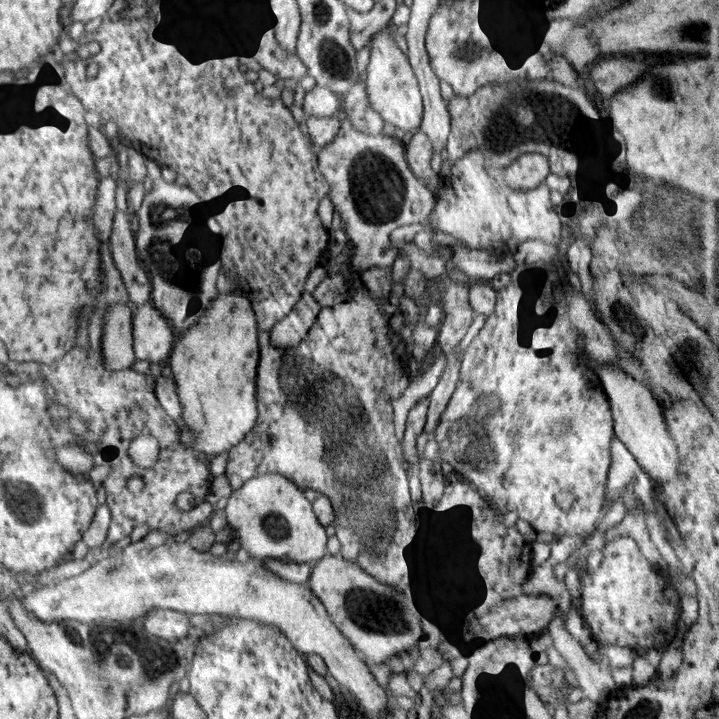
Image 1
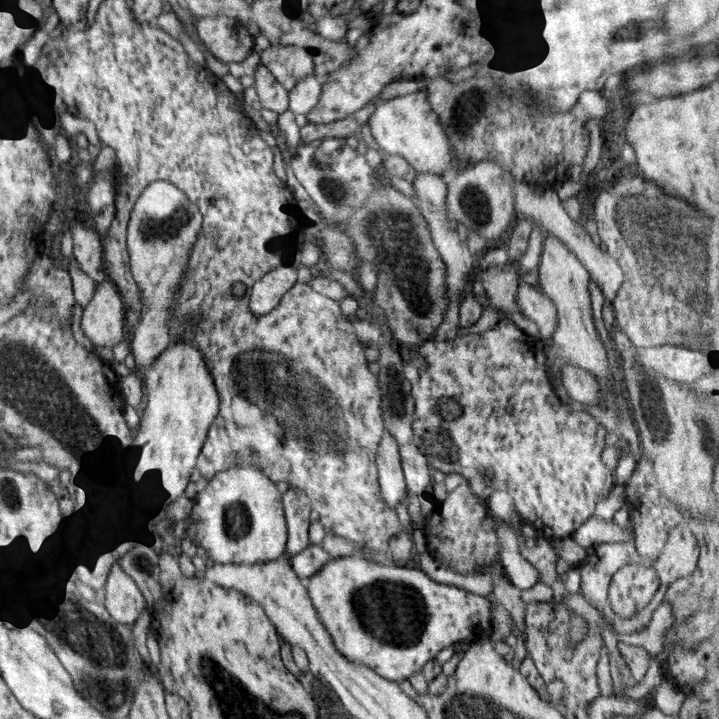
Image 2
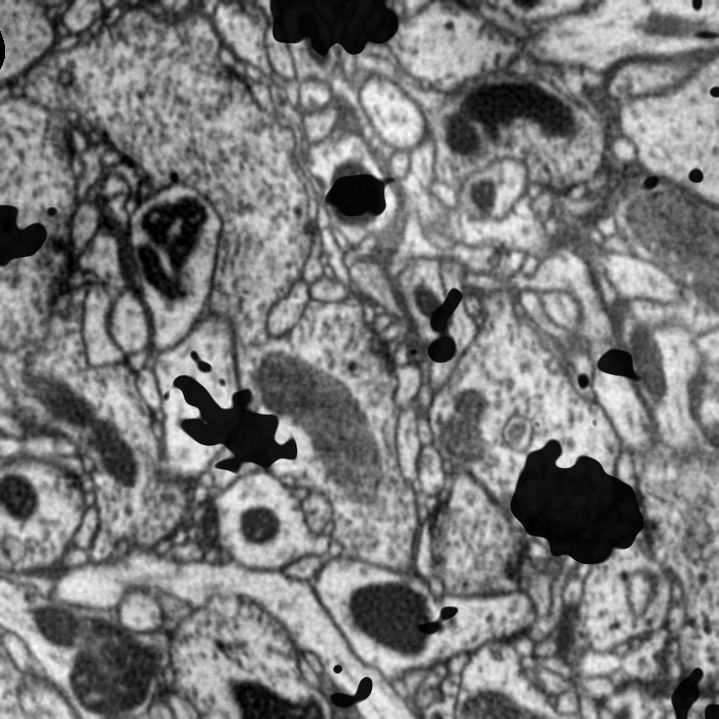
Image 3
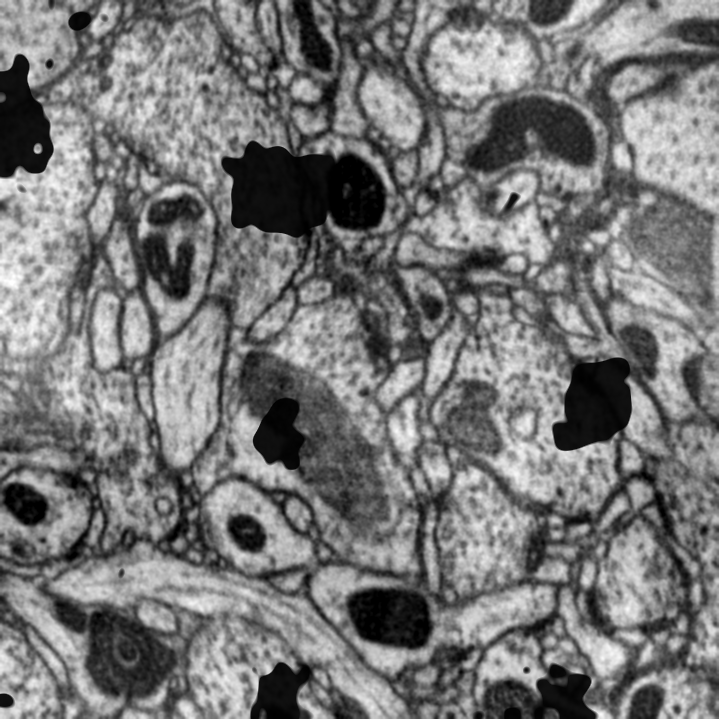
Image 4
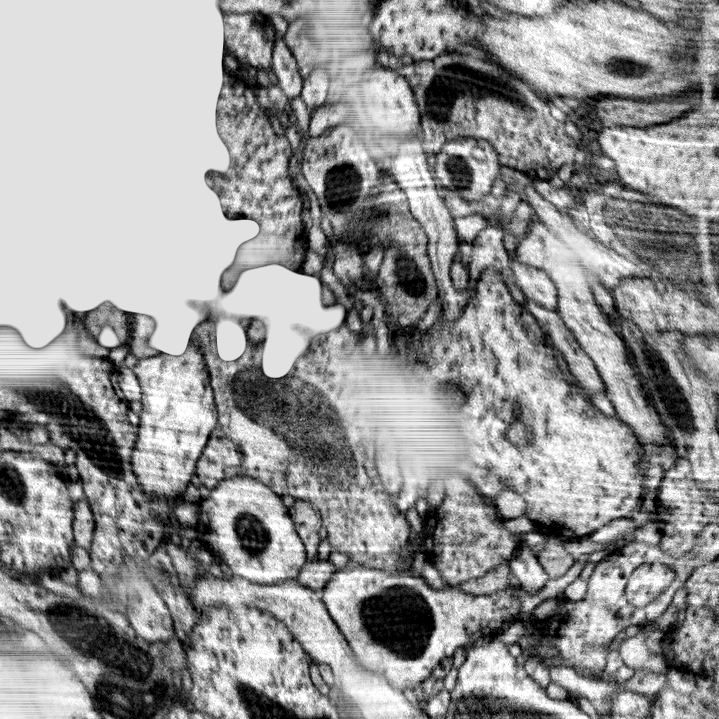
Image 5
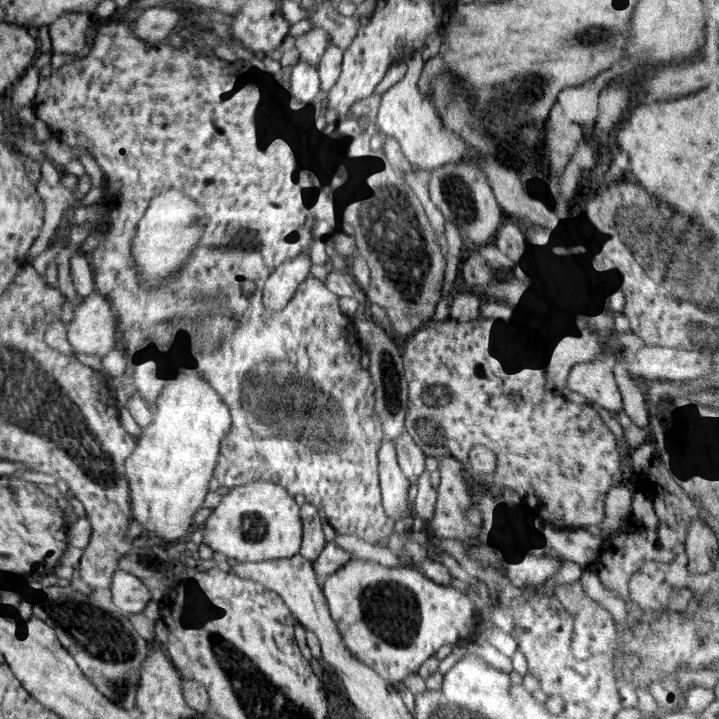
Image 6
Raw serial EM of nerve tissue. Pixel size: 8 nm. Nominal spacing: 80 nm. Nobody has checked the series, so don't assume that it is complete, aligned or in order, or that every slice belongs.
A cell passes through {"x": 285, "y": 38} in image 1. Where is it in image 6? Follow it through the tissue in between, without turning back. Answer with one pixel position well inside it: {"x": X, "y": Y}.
{"x": 305, "y": 83}

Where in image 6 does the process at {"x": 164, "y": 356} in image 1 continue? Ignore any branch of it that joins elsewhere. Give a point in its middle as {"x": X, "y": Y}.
{"x": 92, "y": 330}

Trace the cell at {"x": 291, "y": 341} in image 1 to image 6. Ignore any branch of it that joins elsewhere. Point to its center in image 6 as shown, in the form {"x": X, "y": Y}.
{"x": 288, "y": 277}

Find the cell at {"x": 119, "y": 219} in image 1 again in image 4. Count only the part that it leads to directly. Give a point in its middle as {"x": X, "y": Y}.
{"x": 118, "y": 244}

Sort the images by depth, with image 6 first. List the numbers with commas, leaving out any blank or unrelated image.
6, 2, 5, 3, 4, 1

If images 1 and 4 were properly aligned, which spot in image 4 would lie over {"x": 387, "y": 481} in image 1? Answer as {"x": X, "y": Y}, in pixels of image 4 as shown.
{"x": 380, "y": 469}

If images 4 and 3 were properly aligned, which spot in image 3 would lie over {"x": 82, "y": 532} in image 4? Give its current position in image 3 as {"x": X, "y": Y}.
{"x": 78, "y": 530}

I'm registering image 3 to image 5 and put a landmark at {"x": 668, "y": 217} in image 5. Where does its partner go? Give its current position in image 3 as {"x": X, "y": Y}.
{"x": 690, "y": 210}

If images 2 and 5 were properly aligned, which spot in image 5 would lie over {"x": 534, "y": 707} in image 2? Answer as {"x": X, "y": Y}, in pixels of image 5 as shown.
{"x": 534, "y": 701}

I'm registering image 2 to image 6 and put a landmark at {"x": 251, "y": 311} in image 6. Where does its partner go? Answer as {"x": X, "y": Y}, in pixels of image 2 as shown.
{"x": 238, "y": 308}

